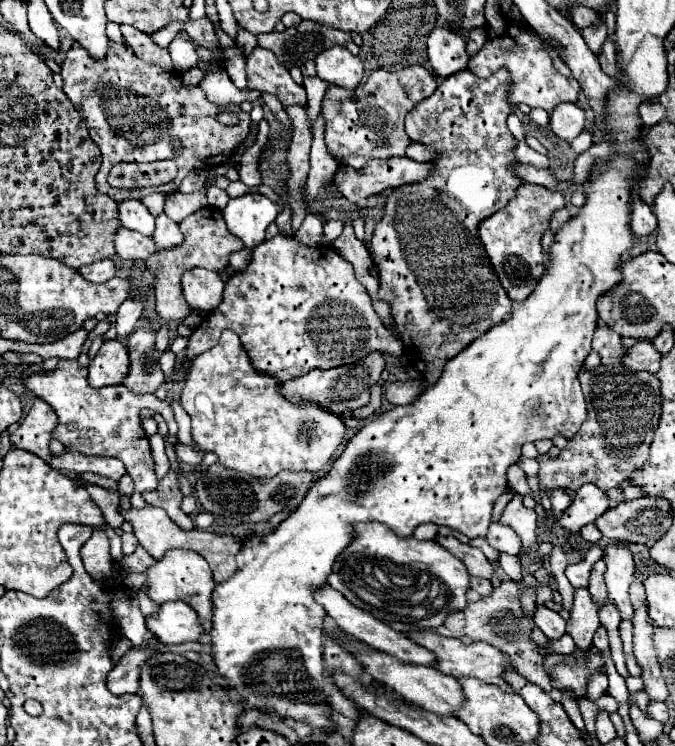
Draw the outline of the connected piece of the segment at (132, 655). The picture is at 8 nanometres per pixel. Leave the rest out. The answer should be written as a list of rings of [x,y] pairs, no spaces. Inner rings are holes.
[[[150,635],[150,639],[146,639],[144,647],[140,649],[130,649],[122,661],[110,671],[108,675],[108,689],[116,695],[124,695],[124,693],[138,693],[138,679],[140,679],[140,669],[142,665],[156,653],[154,647],[158,645],[158,639],[154,635]]]

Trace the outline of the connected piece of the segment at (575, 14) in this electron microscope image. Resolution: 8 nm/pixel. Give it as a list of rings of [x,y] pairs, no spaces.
[[[574,7],[572,9],[572,23],[578,27],[578,29],[584,29],[584,27],[592,27],[592,25],[598,25],[602,21],[602,17],[588,9],[588,7]]]

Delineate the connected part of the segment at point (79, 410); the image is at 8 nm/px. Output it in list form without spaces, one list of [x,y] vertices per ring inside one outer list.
[[[60,361],[54,375],[30,375],[26,379],[26,389],[44,399],[56,411],[58,427],[54,429],[54,439],[58,439],[66,449],[76,449],[82,455],[120,459],[126,465],[128,475],[134,479],[131,508],[141,509],[147,506],[142,493],[156,489],[156,475],[150,455],[150,443],[144,429],[140,427],[138,411],[148,407],[159,412],[165,418],[169,434],[176,435],[178,425],[167,401],[158,401],[154,395],[132,395],[124,385],[94,389],[88,385],[88,371],[76,361]]]

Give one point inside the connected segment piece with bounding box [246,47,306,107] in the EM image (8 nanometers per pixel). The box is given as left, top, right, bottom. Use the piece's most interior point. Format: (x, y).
(265, 73)

